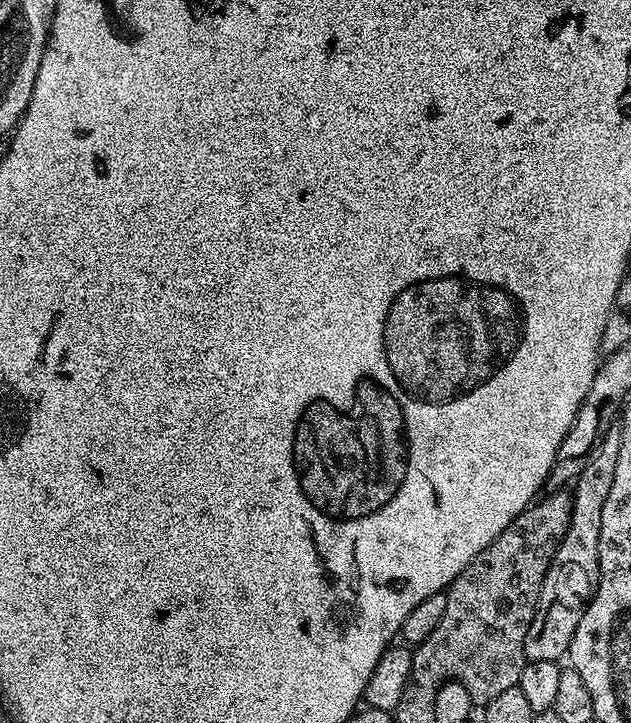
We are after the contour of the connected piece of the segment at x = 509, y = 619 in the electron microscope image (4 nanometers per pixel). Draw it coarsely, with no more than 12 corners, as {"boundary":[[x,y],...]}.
{"boundary":[[530,504],[446,590],[413,649],[432,701],[519,685],[526,634],[572,517]]}

